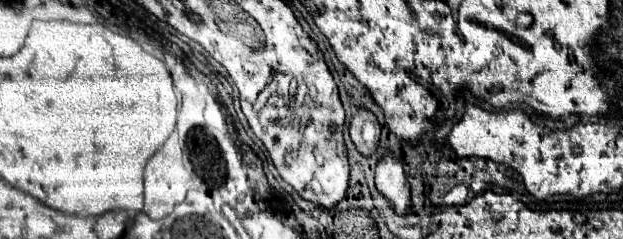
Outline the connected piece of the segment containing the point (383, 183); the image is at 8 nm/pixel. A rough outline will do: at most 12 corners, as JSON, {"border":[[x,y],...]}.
{"border":[[393,156],[379,162],[375,184],[397,216],[411,212],[411,188]]}

